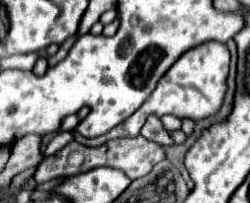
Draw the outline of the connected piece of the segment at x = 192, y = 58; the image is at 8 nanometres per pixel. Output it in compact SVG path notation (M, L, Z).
M219 42L201 44L199 48L193 48L193 50L185 52L181 56L181 60L175 62L165 72L165 76L159 80L153 94L123 124L115 126L111 132L107 132L103 136L97 136L97 138L85 138L77 130L73 130L73 138L79 144L85 144L85 146L101 146L101 144L105 144L107 140L113 140L113 138L139 136L141 126L145 124L147 116L151 116L151 114L155 114L157 118L161 118L163 114L171 114L171 116L189 118L189 120L195 120L195 122L199 122L203 118L209 118L209 116L215 116L219 112L219 108L223 106L223 98L225 98L225 92L227 92L227 76L229 76L229 50L227 50L227 46L219 44Z

